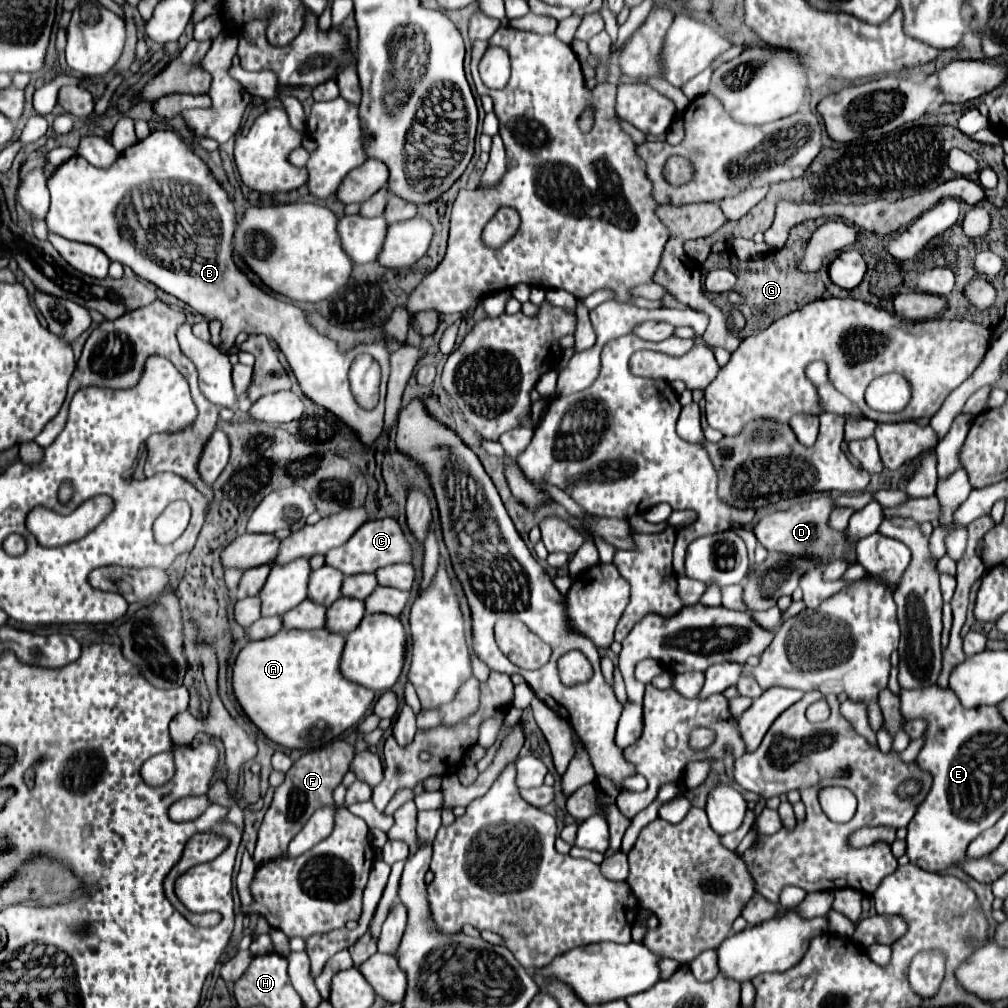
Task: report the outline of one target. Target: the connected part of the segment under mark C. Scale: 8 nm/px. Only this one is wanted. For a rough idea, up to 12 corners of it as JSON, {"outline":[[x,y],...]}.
{"outline":[[395,518],[369,520],[329,550],[345,576],[411,564],[413,548]]}

